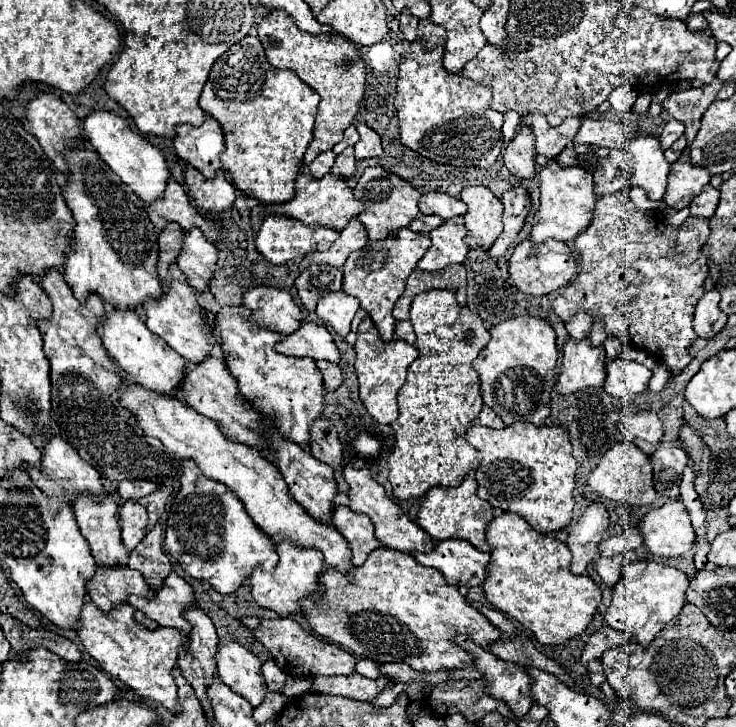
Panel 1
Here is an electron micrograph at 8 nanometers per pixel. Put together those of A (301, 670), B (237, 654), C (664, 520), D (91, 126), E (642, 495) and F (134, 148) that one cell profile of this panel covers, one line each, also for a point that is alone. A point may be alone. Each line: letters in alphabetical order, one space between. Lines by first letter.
A
B
C
D F
E

